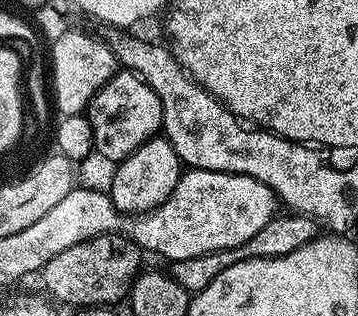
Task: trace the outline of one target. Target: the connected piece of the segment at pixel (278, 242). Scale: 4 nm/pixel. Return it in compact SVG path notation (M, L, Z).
M295 211L286 214L288 214L287 217L276 215L271 221L264 223L264 227L260 227L260 231L256 231L256 235L252 235L252 239L248 239L248 243L244 243L240 247L212 251L208 255L192 255L192 259L180 259L173 262L168 269L170 278L176 283L180 283L180 287L190 290L191 294L199 293L201 289L208 287L208 283L212 283L212 279L216 279L216 275L220 275L220 271L228 271L228 267L232 267L236 263L257 257L288 255L292 251L296 251L296 247L304 247L304 243L319 236L319 218L311 216L309 213Z

